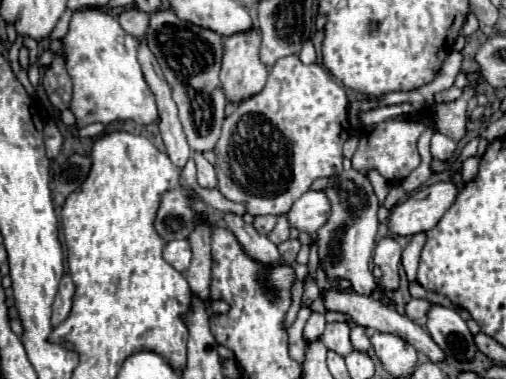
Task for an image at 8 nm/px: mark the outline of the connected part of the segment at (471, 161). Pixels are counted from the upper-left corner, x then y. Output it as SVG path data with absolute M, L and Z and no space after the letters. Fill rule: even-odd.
M468 158L468 160L464 160L464 164L462 164L462 178L464 178L464 182L470 182L476 174L478 174L478 158Z

